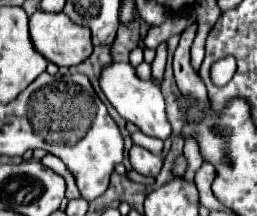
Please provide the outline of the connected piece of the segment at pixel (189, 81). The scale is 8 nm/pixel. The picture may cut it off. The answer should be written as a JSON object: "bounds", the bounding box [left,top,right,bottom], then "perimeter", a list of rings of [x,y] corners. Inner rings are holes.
{"bounds":[174,22,208,108],"perimeter":[[[194,22],[192,26],[188,26],[182,32],[180,44],[178,44],[176,52],[174,52],[174,78],[176,78],[178,90],[182,94],[186,94],[186,96],[198,98],[198,106],[202,108],[206,98],[208,98],[206,86],[204,86],[200,74],[190,64],[190,46],[192,46],[192,40],[196,36],[196,30],[198,30],[198,24]]]}

